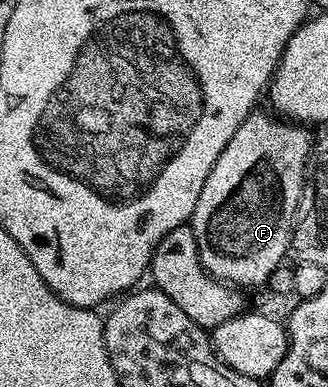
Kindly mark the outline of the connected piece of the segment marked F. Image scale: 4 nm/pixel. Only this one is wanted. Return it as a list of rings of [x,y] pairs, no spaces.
[[[248,115],[243,125],[235,129],[235,137],[231,137],[223,153],[219,153],[219,161],[215,161],[203,185],[203,193],[199,193],[191,220],[199,257],[207,274],[238,289],[264,288],[270,273],[282,266],[284,259],[281,258],[290,254],[293,220],[297,218],[297,203],[301,199],[301,186],[305,184],[305,165],[309,162],[311,138],[305,132],[308,130],[296,121],[277,127],[274,116],[269,115]]]

